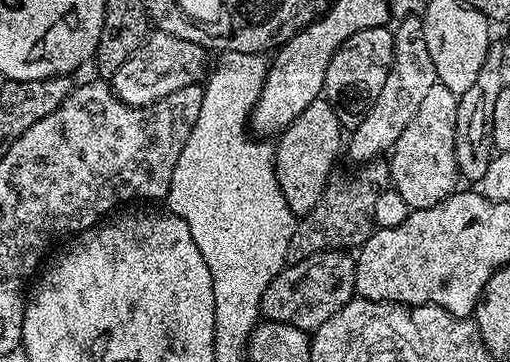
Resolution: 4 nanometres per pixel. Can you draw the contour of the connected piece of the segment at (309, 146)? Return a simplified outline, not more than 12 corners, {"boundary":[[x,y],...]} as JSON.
{"boundary":[[318,98],[275,140],[273,165],[300,218],[343,152],[343,129]]}

